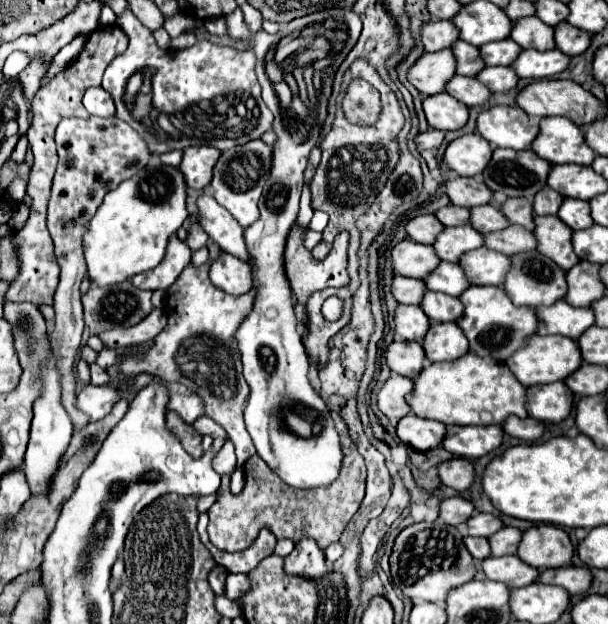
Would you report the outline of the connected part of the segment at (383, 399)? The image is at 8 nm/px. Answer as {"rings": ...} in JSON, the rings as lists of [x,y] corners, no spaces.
{"rings":[[[392,373],[390,379],[384,383],[384,387],[378,393],[378,407],[380,411],[390,419],[390,423],[398,423],[402,417],[412,413],[406,397],[412,393],[414,381],[404,379],[402,375]]]}

